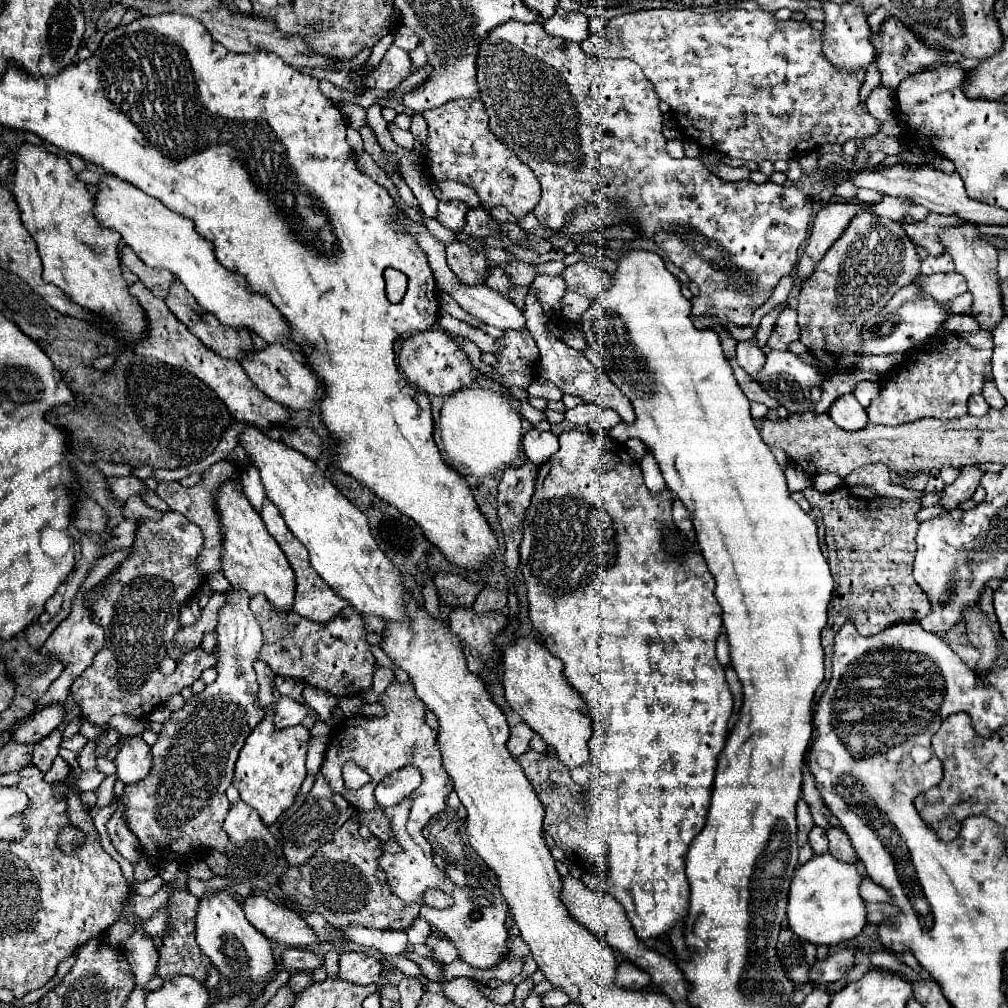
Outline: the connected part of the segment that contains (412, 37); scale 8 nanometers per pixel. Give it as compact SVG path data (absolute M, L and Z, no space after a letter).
M402 25L402 27L398 29L398 33L396 33L394 43L396 43L398 47L402 47L404 51L414 51L414 49L418 47L420 39L416 37L416 33L414 33L412 29L408 29L408 27L404 27L404 25Z

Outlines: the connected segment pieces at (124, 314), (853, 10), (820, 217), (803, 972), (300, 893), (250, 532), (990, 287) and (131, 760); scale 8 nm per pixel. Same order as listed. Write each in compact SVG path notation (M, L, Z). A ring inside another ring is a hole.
M22 143L16 151L12 195L20 209L22 225L38 243L44 263L42 279L60 287L74 303L102 315L124 341L136 341L146 331L146 319L136 299L128 295L128 285L120 273L118 243L120 233L98 223L94 217L96 197L78 179L70 163L40 145Z
M824 1L824 31L822 31L822 47L828 61L842 71L860 71L868 69L874 61L874 47L868 41L870 25L866 21L866 13L860 5L836 5L832 1Z
M826 203L816 213L814 225L810 229L808 245L796 263L796 275L800 283L808 281L808 277L814 273L816 265L820 263L828 247L832 247L832 243L840 237L840 231L844 231L846 223L860 209L862 207L854 203Z
M782 927L778 935L778 959L786 971L786 977L796 989L800 989L810 981L808 973L816 963L816 945L800 939L790 931L790 927Z
M348 819L334 833L334 839L322 845L308 863L288 867L288 871L280 875L278 885L298 911L320 913L338 929L346 929L350 925L400 931L408 929L416 919L420 905L402 903L396 895L392 895L392 891L388 891L386 883L378 883L374 871L378 867L376 857L382 855L380 839L362 839L358 827L358 821Z
M222 483L218 491L218 515L224 525L224 543L222 543L222 571L224 577L236 591L246 591L250 597L264 595L272 607L280 613L292 609L296 595L294 571L280 549L280 545L270 537L260 515L252 509L248 499L242 495L242 489L236 483Z
M964 223L960 227L946 227L940 233L942 243L946 245L946 251L952 255L956 271L966 277L968 291L972 293L972 317L978 321L978 325L986 331L994 331L996 325L1004 319L1004 305L1002 305L1002 295L1000 295L1000 277L998 277L998 251L980 239L980 233L970 225Z
M140 735L124 739L122 751L118 751L114 761L118 767L116 775L126 785L146 779L152 771L152 753Z

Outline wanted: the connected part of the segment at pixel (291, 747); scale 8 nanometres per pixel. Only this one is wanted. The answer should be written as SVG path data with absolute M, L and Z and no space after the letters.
M274 711L254 727L248 735L244 747L240 749L236 761L234 785L238 783L240 799L252 805L266 825L272 825L284 809L292 807L302 781L306 779L306 751L308 751L310 731L304 725L294 725L288 729L274 727Z

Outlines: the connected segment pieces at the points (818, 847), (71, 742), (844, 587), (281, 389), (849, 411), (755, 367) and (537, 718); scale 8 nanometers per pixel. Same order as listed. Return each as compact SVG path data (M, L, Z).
M818 825L812 827L812 831L808 835L808 841L810 841L814 853L828 853L828 837L826 837L826 831L820 829Z
M76 733L74 737L70 737L70 739L66 739L64 743L62 743L62 747L66 747L66 749L72 749L72 751L82 751L82 747L88 743L88 739L82 735L82 733Z
M814 487L804 489L808 501L822 511L822 521L826 529L826 545L830 551L830 571L834 577L834 591L838 597L830 601L830 621L836 615L848 615L860 635L876 635L886 627L898 621L920 621L932 613L932 605L924 591L920 591L918 583L912 577L912 561L916 553L916 519L914 515L920 511L920 501L900 501L900 499L884 499L876 497L872 501L852 495L846 487L840 487L830 493L818 493Z
M268 345L264 351L248 355L248 359L242 361L242 367L262 393L266 393L276 403L286 405L288 409L308 411L316 401L316 391L320 387L318 377L302 361L298 361L284 345Z
M842 395L840 399L836 399L836 403L832 403L828 415L832 417L832 421L846 429L846 431L856 431L856 429L862 429L868 419L866 419L866 411L864 407L858 403L856 397L852 395Z
M742 341L742 343L736 345L736 359L738 359L738 365L754 381L758 381L758 375L764 367L764 361L766 361L766 355L762 353L762 349L758 349L752 341Z
M518 637L512 645L502 647L502 685L506 701L534 733L552 745L570 769L586 763L592 721L586 715L584 701L568 685L562 675L562 661L554 657L542 643L530 637Z

